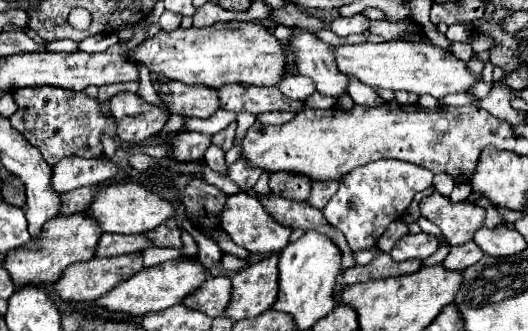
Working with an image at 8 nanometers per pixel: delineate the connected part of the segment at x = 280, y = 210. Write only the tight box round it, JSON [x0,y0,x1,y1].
[260,196,356,272]

